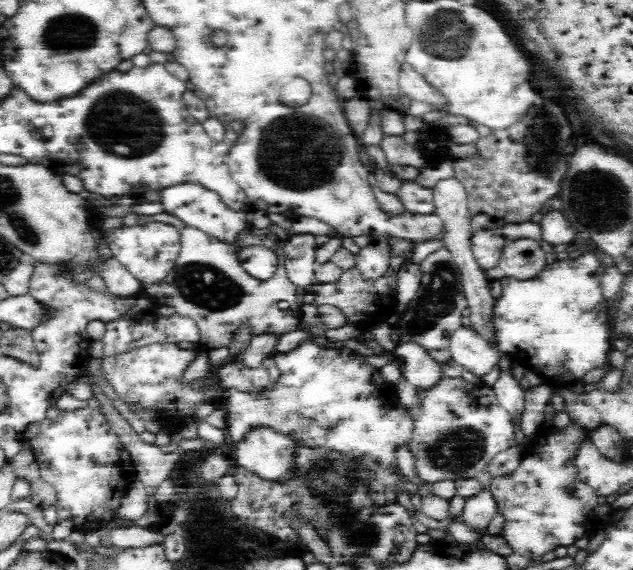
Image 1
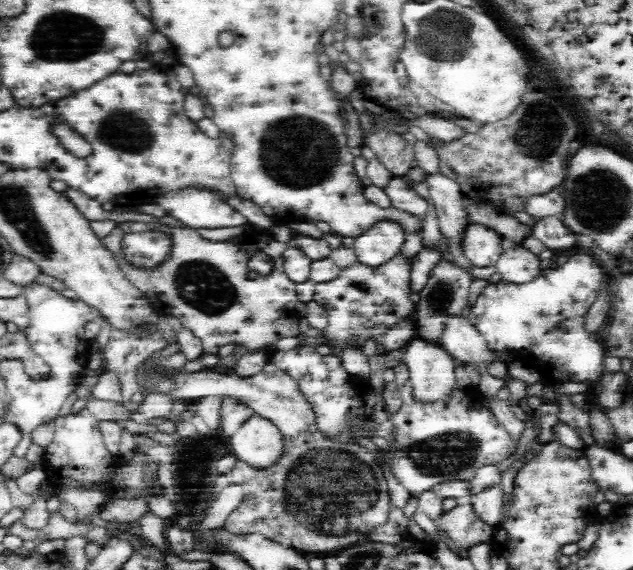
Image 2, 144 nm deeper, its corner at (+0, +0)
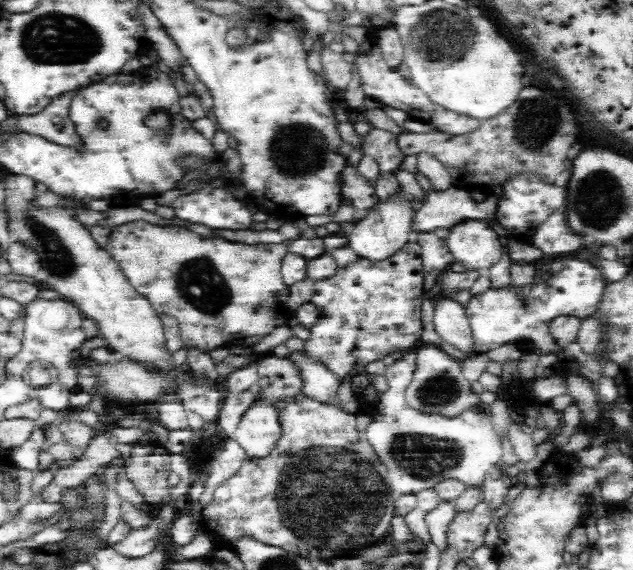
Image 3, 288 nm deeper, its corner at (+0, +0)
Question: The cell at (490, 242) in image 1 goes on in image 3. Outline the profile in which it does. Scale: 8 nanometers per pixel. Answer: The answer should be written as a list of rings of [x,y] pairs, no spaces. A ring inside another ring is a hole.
[[[466,220],[450,228],[446,246],[454,260],[466,266],[468,272],[488,272],[500,262],[504,252],[502,238],[488,226],[488,222]]]

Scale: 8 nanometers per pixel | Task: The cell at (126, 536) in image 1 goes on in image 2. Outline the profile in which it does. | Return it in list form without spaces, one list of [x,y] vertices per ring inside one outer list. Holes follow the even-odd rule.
[[[60,510],[50,514],[50,524],[42,530],[26,530],[24,524],[16,522],[14,526],[8,528],[6,534],[12,534],[12,536],[18,536],[22,542],[24,540],[32,540],[32,542],[42,542],[42,540],[68,540],[72,536],[84,536],[88,542],[96,542],[96,544],[106,544],[116,538],[114,532],[108,532],[106,528],[100,528],[96,524],[72,524],[68,522]]]

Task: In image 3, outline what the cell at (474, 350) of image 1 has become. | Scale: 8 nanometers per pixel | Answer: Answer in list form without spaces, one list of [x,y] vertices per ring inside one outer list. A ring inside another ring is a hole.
[[[436,300],[434,326],[440,340],[458,348],[464,354],[476,354],[472,326],[470,326],[466,308],[456,300]]]

